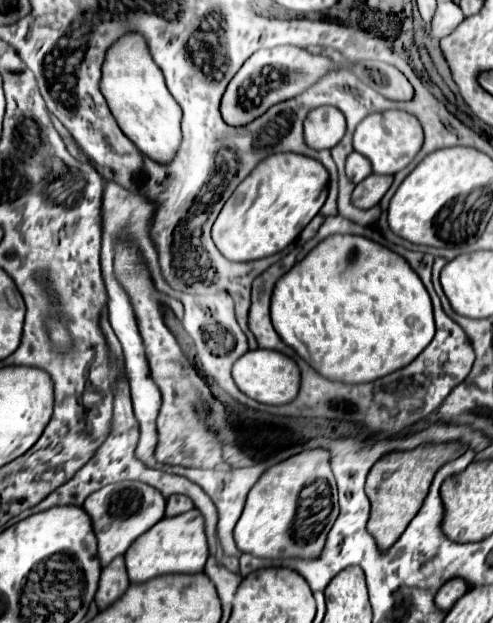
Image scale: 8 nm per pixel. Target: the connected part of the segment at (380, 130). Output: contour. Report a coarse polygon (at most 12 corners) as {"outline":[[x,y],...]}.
{"outline":[[384,110],[354,132],[376,174],[396,174],[420,152],[414,114]]}

